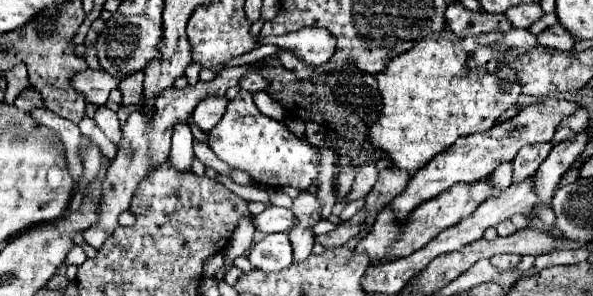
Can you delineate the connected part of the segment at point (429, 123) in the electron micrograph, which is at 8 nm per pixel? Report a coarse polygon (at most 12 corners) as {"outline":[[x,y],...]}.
{"outline":[[510,29],[424,37],[376,75],[368,133],[414,171],[518,103],[504,61],[470,69],[480,45],[532,49]]}

